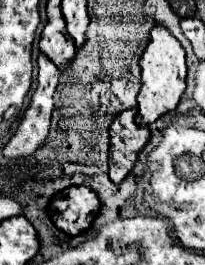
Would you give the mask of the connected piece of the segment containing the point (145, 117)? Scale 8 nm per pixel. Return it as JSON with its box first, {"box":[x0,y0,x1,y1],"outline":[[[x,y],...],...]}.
{"box":[138,27,186,125],"outline":[[[164,27],[150,31],[150,43],[140,59],[142,67],[142,89],[138,93],[138,123],[150,125],[164,113],[176,109],[186,91],[186,59],[180,43]]]}

